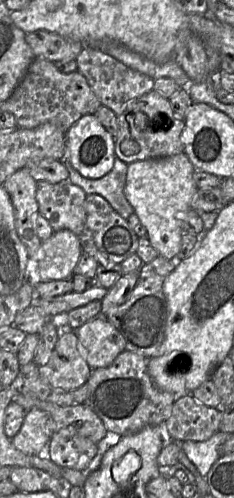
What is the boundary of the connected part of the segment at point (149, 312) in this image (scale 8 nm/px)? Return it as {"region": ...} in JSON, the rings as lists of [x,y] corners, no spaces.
{"region":[[[160,256],[149,263],[143,263],[138,270],[136,286],[128,300],[120,305],[116,312],[105,317],[123,338],[125,351],[136,353],[147,359],[159,354],[165,339],[168,320],[168,304],[163,293],[163,285],[176,264],[175,258],[168,260]]]}

